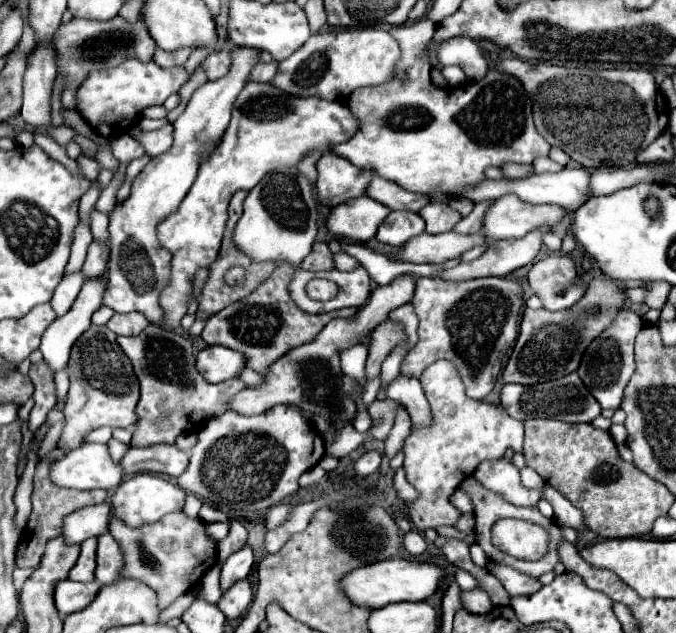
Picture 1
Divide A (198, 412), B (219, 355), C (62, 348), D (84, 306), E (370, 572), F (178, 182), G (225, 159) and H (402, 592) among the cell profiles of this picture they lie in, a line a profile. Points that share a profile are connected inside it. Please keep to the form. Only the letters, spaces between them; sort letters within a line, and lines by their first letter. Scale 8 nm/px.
A
B
C D
E H
F
G

